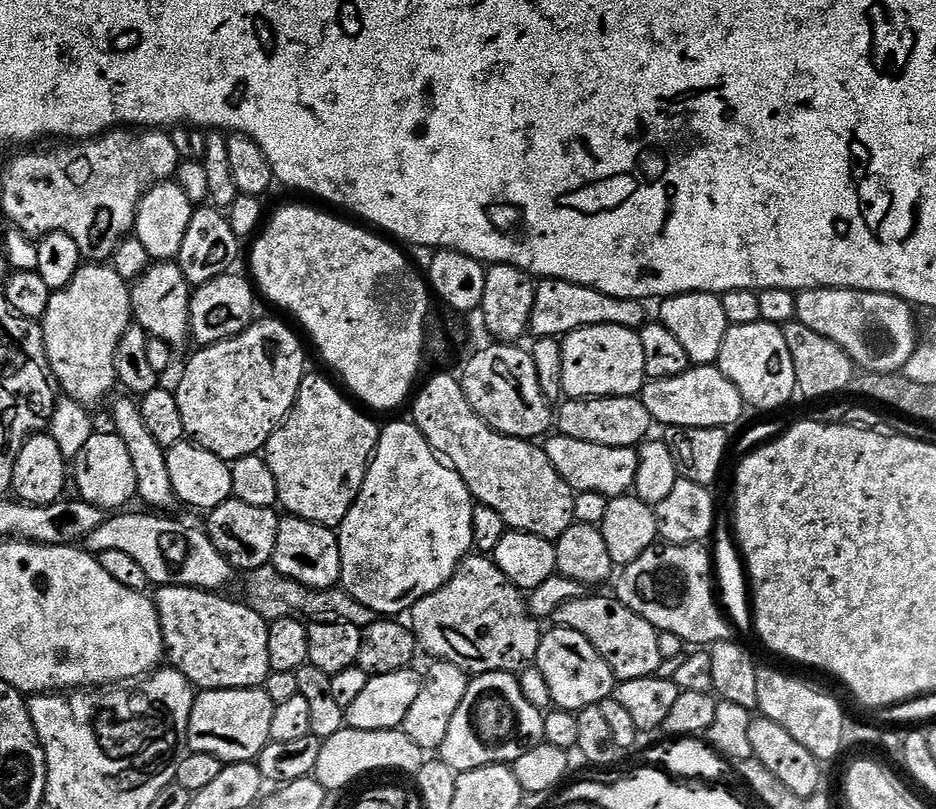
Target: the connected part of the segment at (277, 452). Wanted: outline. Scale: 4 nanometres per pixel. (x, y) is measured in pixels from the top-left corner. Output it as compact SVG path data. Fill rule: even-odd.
M309 371L302 378L302 386L298 390L298 398L292 411L262 449L264 461L274 474L274 482L278 482L279 503L282 508L284 504L283 511L333 530L339 529L350 506L362 490L362 482L368 473L372 455L376 453L381 429L381 425L375 424L367 411L357 407L339 387L337 388L322 373Z

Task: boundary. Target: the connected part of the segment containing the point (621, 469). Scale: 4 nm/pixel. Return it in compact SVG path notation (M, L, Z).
M552 434L543 441L544 453L550 458L554 470L572 487L573 492L593 492L609 498L627 496L633 491L640 465L636 448L598 446L594 442L578 442L569 436Z

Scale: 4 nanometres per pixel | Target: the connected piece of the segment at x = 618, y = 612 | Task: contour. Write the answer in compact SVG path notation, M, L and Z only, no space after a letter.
M615 595L608 596L576 596L556 608L552 616L553 625L578 630L602 658L606 658L606 666L616 675L617 681L633 680L655 676L661 671L660 664L665 663L662 646L658 646L660 633L646 618L634 614L630 606L626 606Z

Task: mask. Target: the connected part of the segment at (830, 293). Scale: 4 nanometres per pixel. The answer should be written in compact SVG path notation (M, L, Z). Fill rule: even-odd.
M815 288L814 290L801 292L796 297L796 319L802 322L802 326L810 326L810 330L822 334L822 338L830 338L830 342L842 346L842 350L846 350L846 354L852 360L853 365L868 374L874 372L878 374L896 374L904 369L906 362L910 362L910 354L914 354L918 343L918 337L916 337L916 320L912 317L912 312L914 312L913 305L907 304L904 300L899 300L897 296L882 294L881 292L855 292L849 288Z

